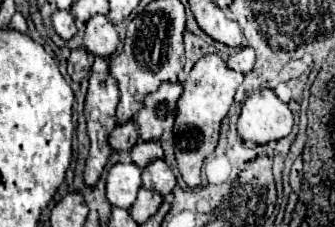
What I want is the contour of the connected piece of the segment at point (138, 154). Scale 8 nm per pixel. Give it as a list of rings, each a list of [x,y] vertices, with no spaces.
[[[154,139],[154,141],[138,141],[138,143],[132,147],[130,157],[132,157],[132,161],[134,161],[140,169],[144,169],[144,167],[150,165],[152,161],[162,159],[162,157],[164,157],[164,149],[162,149],[162,145],[160,145],[158,139]]]

